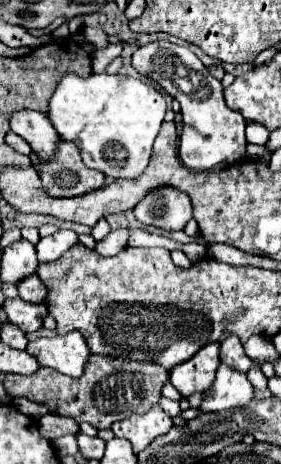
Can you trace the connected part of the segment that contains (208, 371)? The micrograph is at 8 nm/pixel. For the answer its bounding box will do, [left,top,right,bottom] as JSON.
[170,343,220,397]

